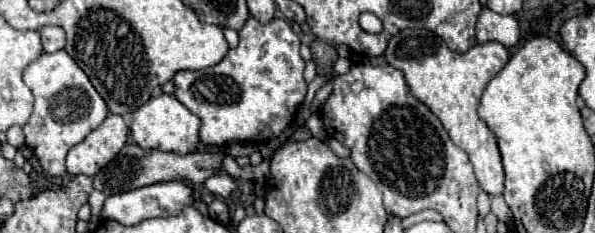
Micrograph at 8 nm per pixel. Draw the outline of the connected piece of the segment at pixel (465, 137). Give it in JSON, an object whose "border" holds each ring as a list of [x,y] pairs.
{"border":[[[408,28],[390,38],[384,58],[390,66],[404,72],[410,92],[436,114],[448,130],[452,142],[470,156],[482,190],[488,194],[502,194],[504,168],[498,138],[478,116],[478,104],[490,78],[496,76],[508,62],[506,48],[500,42],[486,42],[472,46],[464,54],[456,54],[436,34],[422,28]]]}

